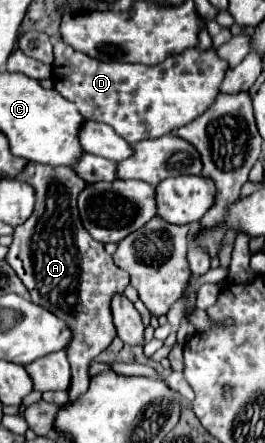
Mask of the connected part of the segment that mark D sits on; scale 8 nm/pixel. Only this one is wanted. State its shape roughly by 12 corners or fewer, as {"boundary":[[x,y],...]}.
{"boundary":[[58,41],[52,83],[134,145],[210,109],[214,45],[158,65],[98,61]]}

